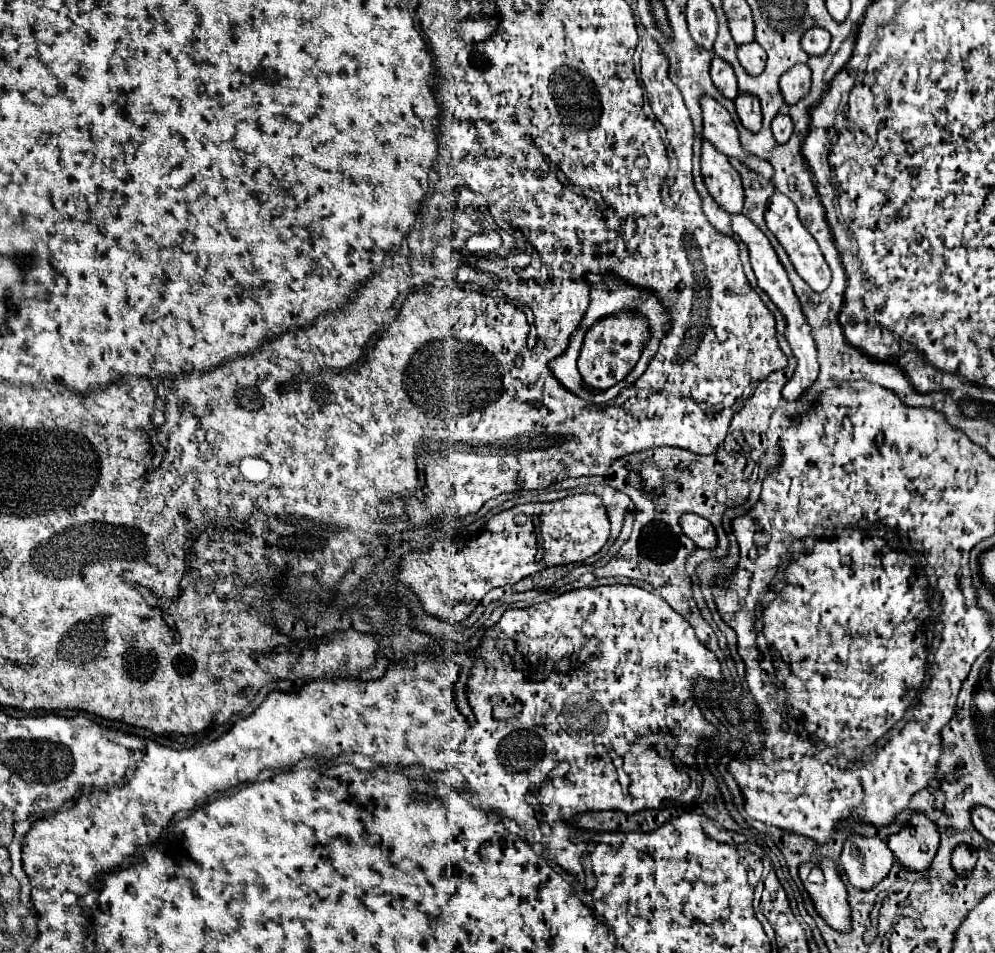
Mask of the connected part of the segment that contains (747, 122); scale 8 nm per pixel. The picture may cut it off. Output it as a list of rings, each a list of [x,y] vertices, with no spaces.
[[[739,93],[735,97],[735,107],[737,107],[737,115],[741,119],[741,123],[749,129],[749,131],[759,131],[761,129],[761,105],[759,99],[751,93]]]

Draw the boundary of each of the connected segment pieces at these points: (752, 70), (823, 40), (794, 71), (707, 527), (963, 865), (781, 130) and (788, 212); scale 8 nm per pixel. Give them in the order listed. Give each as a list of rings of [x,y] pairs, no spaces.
[[[757,41],[739,45],[739,49],[737,49],[737,57],[739,57],[741,65],[745,67],[745,71],[747,71],[749,75],[753,75],[753,77],[755,77],[755,75],[763,73],[767,53],[765,53],[765,49],[763,49]]]
[[[811,27],[801,37],[801,45],[809,55],[823,55],[829,49],[829,43],[831,35],[821,27]]]
[[[799,63],[783,73],[781,77],[781,93],[785,103],[793,105],[807,95],[811,89],[811,69],[805,63]]]
[[[687,513],[681,517],[683,533],[701,549],[715,549],[717,547],[717,533],[713,525],[695,513]]]
[[[961,843],[959,847],[955,847],[953,851],[953,867],[959,875],[965,875],[967,871],[971,871],[975,867],[975,861],[977,861],[977,855],[975,855],[975,849],[973,847],[967,847],[965,843]]]
[[[779,113],[773,123],[771,123],[771,129],[773,129],[773,135],[777,139],[777,143],[787,143],[791,133],[793,133],[793,121],[787,113]]]
[[[775,191],[771,197],[769,197],[769,203],[767,203],[767,209],[765,209],[765,223],[769,227],[769,231],[779,239],[779,243],[783,245],[783,249],[787,251],[791,263],[795,265],[799,277],[813,289],[813,291],[825,291],[831,283],[831,269],[827,267],[825,259],[823,259],[823,253],[817,245],[817,241],[813,239],[813,235],[807,231],[807,227],[799,221],[797,217],[797,207],[795,203],[783,195],[781,191]]]

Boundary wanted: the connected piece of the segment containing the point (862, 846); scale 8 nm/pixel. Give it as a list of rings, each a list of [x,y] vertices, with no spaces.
[[[857,833],[849,835],[843,853],[841,867],[847,871],[851,885],[859,889],[871,889],[877,885],[893,867],[895,857],[883,839],[869,839]]]

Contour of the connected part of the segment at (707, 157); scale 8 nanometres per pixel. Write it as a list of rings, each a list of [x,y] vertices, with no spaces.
[[[703,139],[701,171],[705,175],[705,185],[715,201],[727,213],[741,213],[743,209],[743,187],[737,169],[729,163],[729,157],[719,153],[707,139]]]

